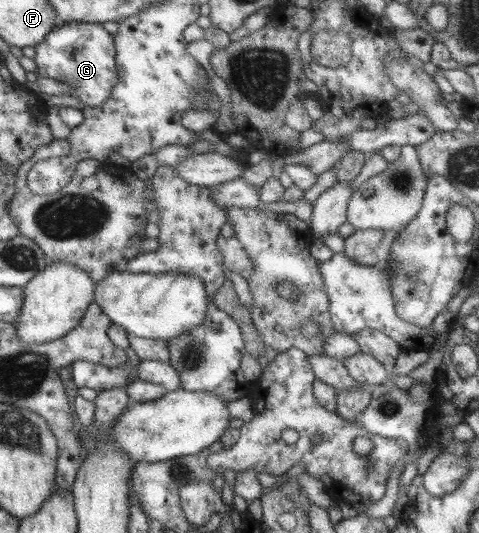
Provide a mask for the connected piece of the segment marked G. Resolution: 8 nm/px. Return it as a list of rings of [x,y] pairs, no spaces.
[[[69,21],[58,23],[45,39],[35,47],[35,57],[37,65],[37,76],[59,80],[69,86],[68,95],[78,98],[84,106],[97,108],[110,97],[111,90],[118,81],[118,71],[115,61],[115,38],[98,23],[83,23]]]

